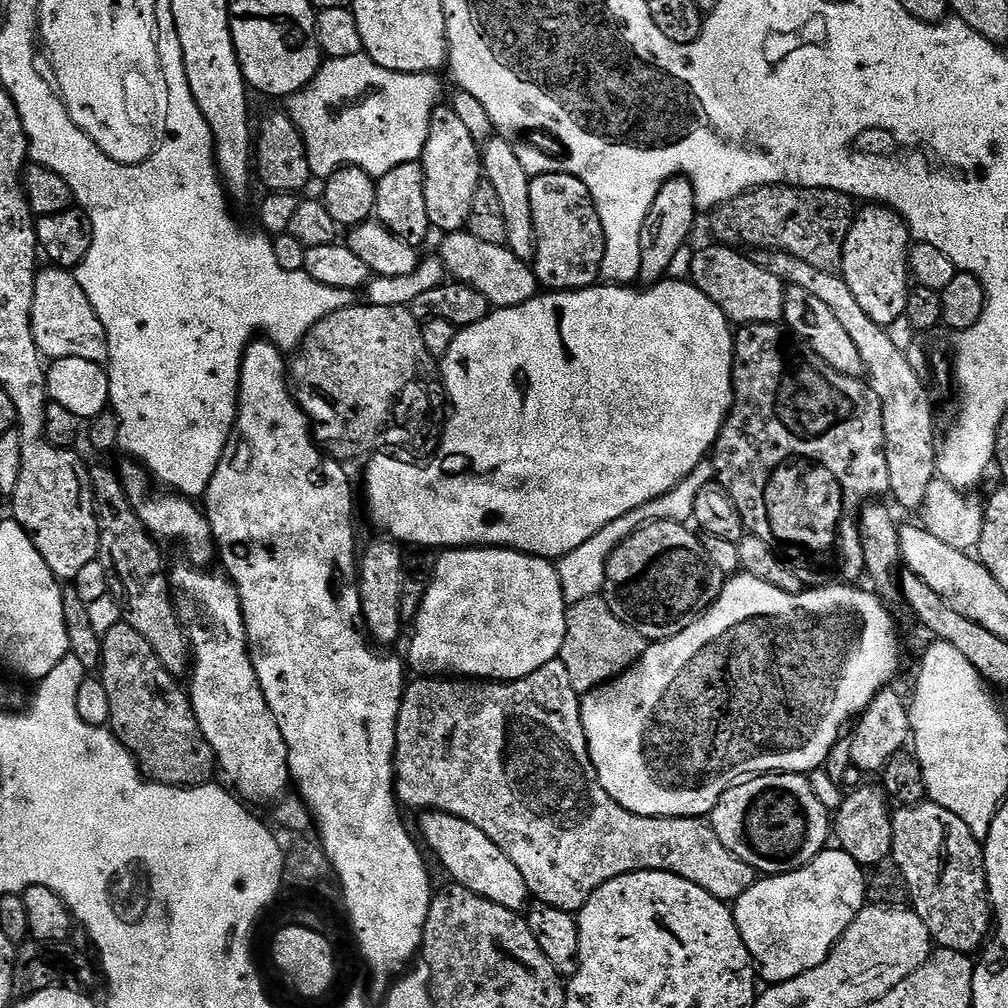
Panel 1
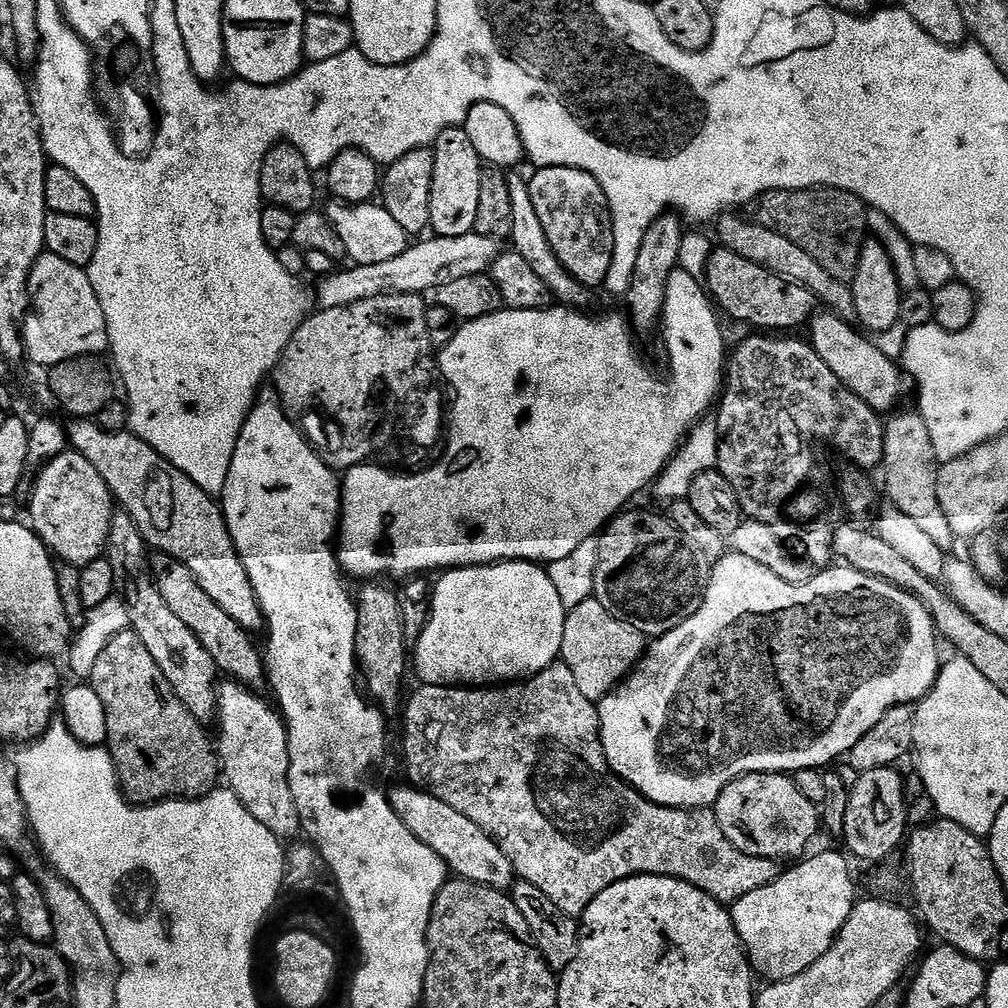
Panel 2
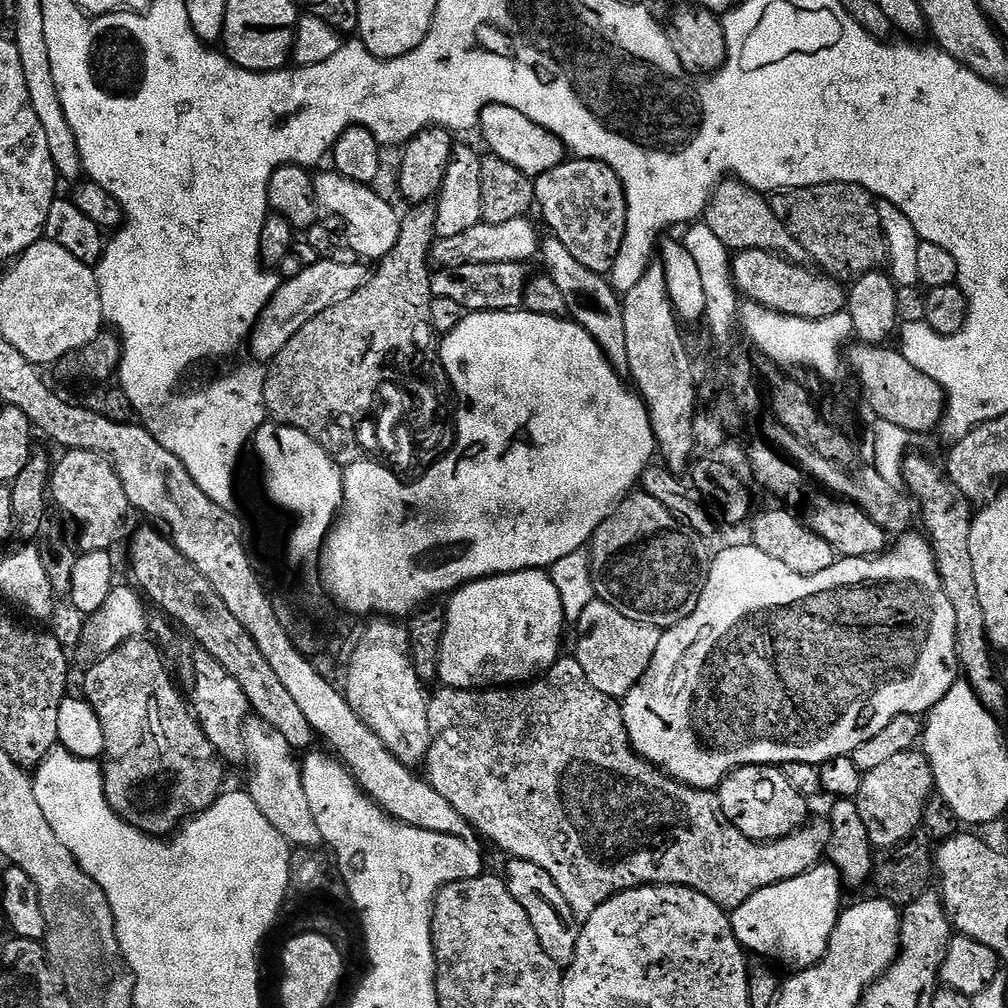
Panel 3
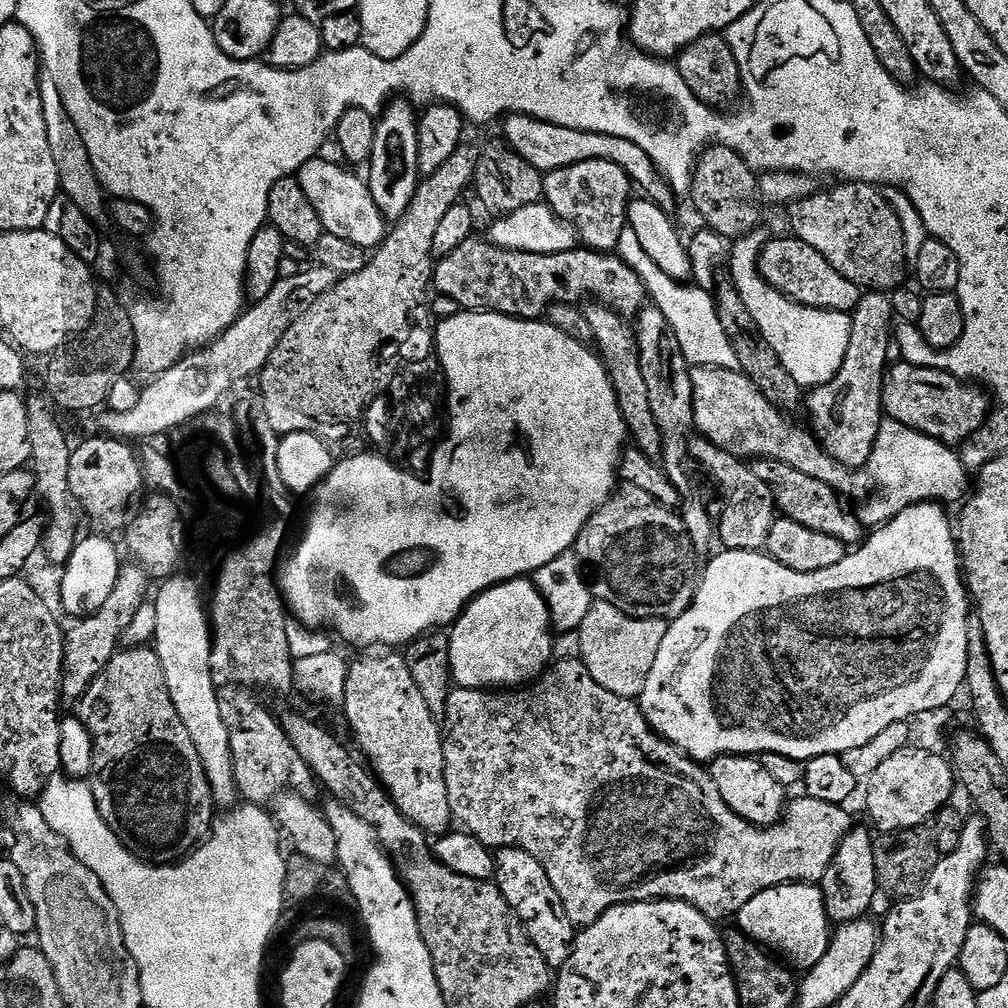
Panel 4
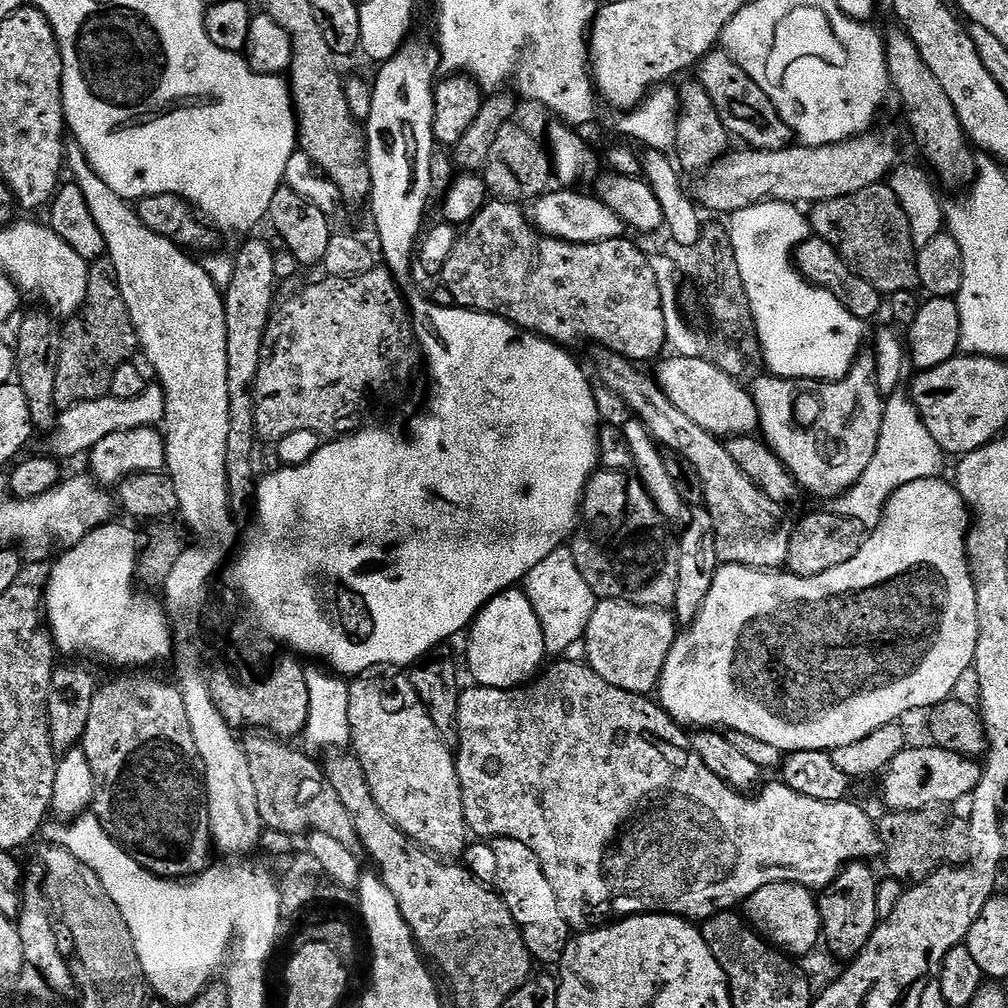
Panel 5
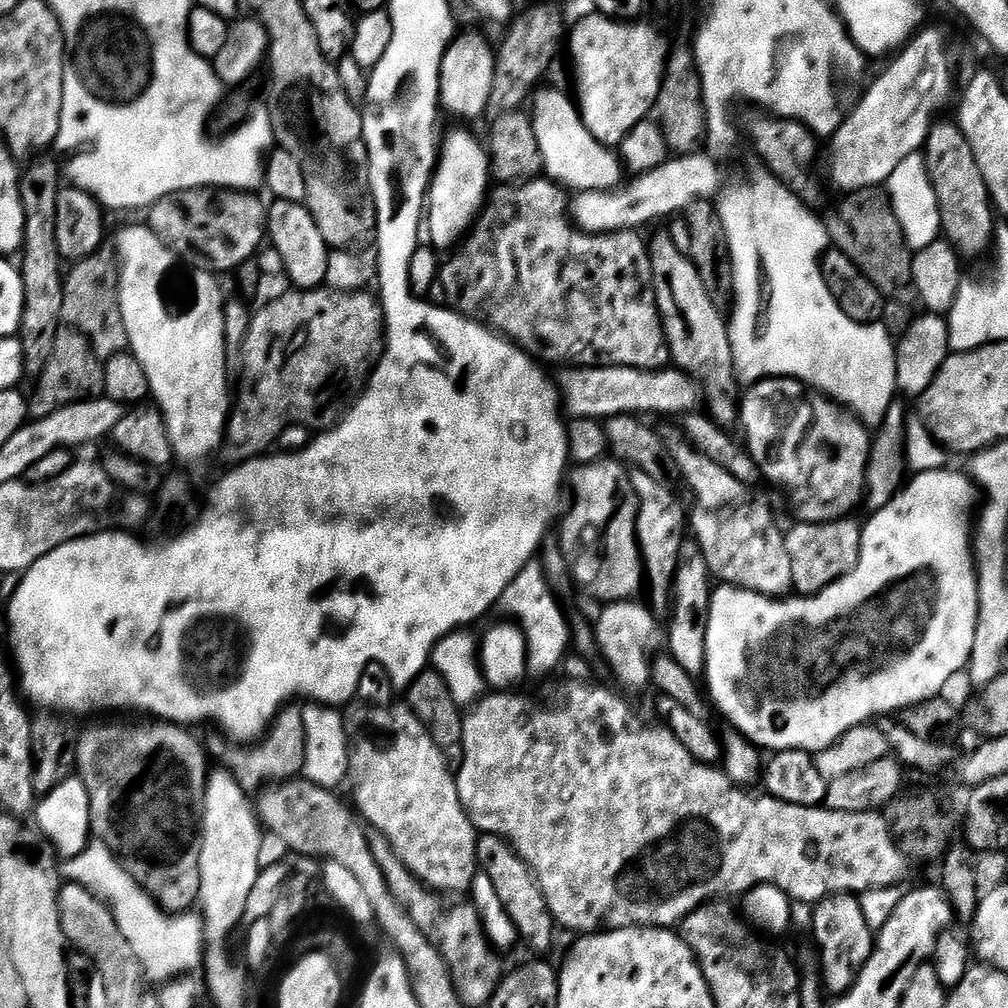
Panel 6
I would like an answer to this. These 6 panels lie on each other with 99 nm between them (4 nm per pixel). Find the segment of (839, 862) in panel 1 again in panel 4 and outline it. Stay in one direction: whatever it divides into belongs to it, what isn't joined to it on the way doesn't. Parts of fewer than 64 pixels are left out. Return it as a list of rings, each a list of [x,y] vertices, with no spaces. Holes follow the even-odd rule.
[[[780,884],[776,888],[762,890],[738,914],[740,928],[752,940],[765,944],[772,952],[777,952],[793,969],[807,970],[822,962],[822,954],[826,954],[830,939],[830,921],[824,905],[824,895],[816,884]]]

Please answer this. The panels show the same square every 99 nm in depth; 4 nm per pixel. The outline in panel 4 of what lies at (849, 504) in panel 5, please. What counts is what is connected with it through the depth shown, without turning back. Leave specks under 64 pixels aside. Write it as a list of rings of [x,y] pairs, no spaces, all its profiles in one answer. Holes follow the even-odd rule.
[[[885,417],[879,426],[878,438],[875,439],[874,450],[871,451],[868,459],[866,472],[875,487],[877,484],[880,488],[878,496],[869,497],[856,510],[859,520],[870,530],[888,524],[912,504],[932,501],[944,504],[961,503],[967,497],[967,488],[970,484],[968,469],[951,445],[932,439],[888,417]]]

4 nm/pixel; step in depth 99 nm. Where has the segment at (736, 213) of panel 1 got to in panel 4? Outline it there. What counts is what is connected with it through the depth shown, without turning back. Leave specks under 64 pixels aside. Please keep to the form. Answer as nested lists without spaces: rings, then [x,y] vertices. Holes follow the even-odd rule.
[[[836,182],[833,188],[818,190],[812,196],[787,205],[791,235],[814,246],[838,274],[850,278],[861,290],[891,290],[905,283],[910,258],[904,249],[902,222],[892,210],[892,201],[875,184]]]

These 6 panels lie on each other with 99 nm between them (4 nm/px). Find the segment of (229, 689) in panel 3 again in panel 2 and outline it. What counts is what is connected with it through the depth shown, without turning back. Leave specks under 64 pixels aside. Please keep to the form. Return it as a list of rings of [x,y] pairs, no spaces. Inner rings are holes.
[[[122,510],[112,518],[106,559],[110,562],[110,570],[114,570],[114,582],[122,593],[122,601],[129,612],[131,631],[142,638],[142,643],[150,654],[154,654],[154,662],[158,662],[158,670],[166,674],[166,682],[182,698],[182,706],[194,714],[202,722],[215,721],[218,716],[218,669],[214,658],[206,654],[206,646],[198,642],[194,630],[185,626],[182,621],[166,606],[166,601],[159,593],[152,574],[150,549],[144,535],[138,530],[134,518]]]

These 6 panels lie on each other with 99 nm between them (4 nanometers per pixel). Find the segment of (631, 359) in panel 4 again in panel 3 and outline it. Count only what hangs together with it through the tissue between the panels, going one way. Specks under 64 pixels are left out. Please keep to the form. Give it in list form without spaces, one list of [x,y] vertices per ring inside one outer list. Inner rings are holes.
[[[548,238],[541,243],[539,255],[544,258],[543,271],[562,290],[566,298],[568,316],[576,321],[602,350],[602,354],[612,363],[617,372],[624,374],[628,371],[628,358],[626,352],[626,325],[622,319],[621,293],[612,287],[612,281],[607,275],[594,273],[577,261],[564,247],[562,242],[555,238]]]

